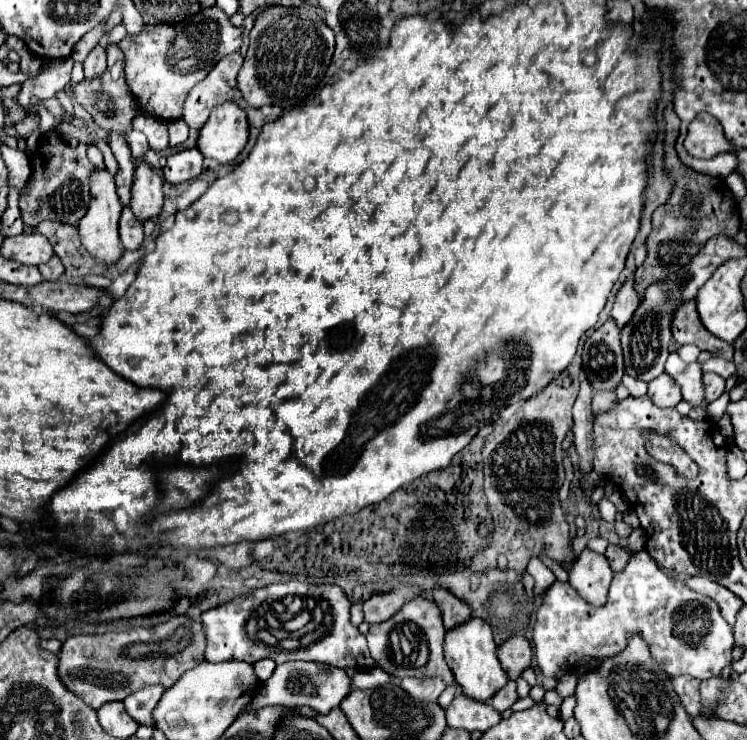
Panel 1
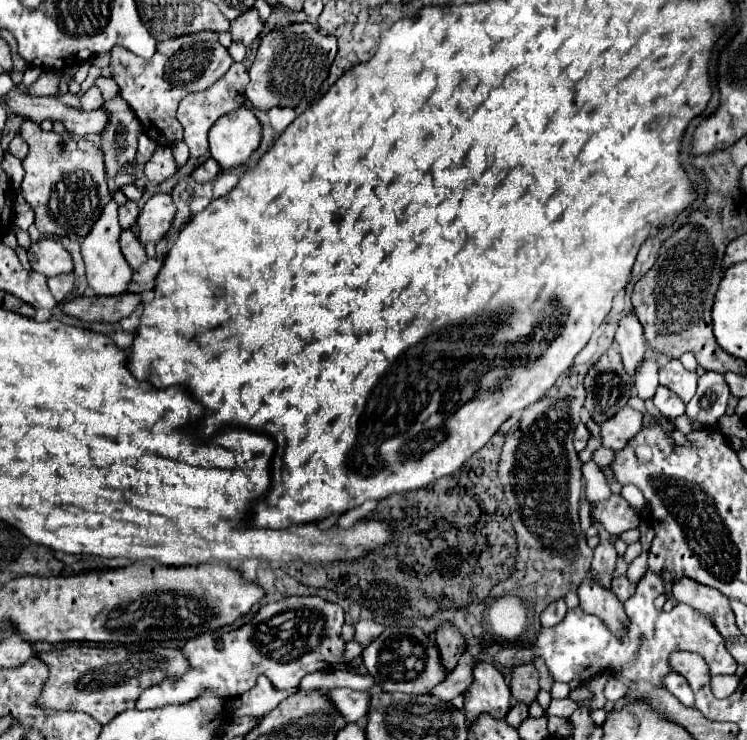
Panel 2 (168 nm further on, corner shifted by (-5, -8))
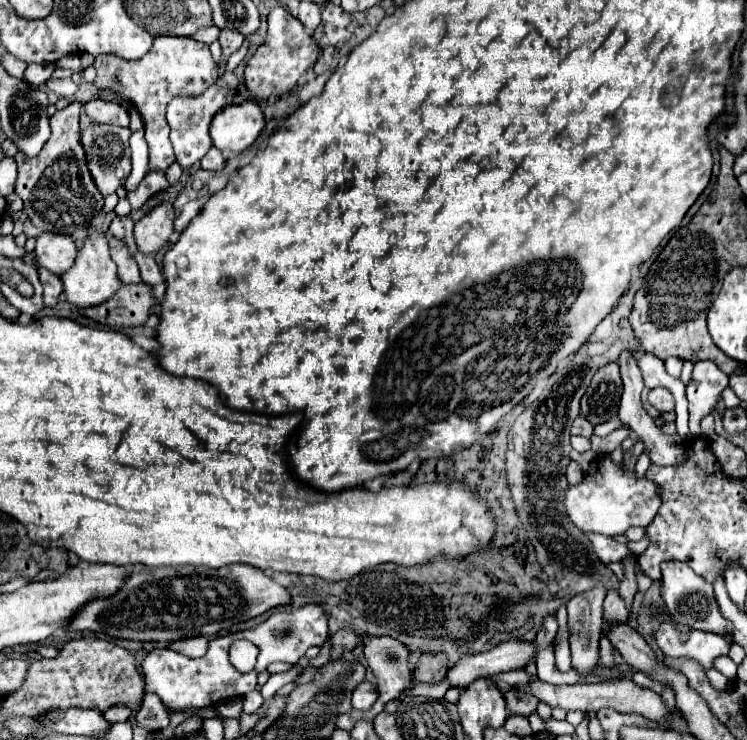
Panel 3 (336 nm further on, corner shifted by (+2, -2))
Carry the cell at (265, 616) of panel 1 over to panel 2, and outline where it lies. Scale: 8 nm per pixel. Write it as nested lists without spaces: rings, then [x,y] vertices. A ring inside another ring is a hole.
[[[289,596],[285,600],[267,604],[255,614],[255,618],[249,624],[241,626],[235,632],[211,632],[211,634],[203,634],[195,640],[189,640],[183,646],[183,654],[189,660],[191,670],[185,672],[183,676],[169,676],[161,684],[147,688],[139,696],[137,708],[147,710],[147,708],[161,708],[165,704],[189,704],[189,702],[197,700],[205,690],[211,690],[219,698],[235,698],[235,696],[241,696],[243,692],[251,690],[255,686],[255,680],[259,674],[265,674],[271,680],[271,684],[279,690],[297,688],[305,674],[345,666],[345,660],[343,660],[345,642],[341,640],[343,618],[345,618],[345,614],[339,604],[327,602],[319,596]]]

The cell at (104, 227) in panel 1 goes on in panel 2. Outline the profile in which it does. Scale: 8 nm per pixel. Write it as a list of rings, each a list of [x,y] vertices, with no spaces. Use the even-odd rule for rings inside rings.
[[[111,200],[105,210],[103,216],[95,222],[95,228],[85,236],[83,244],[81,244],[81,254],[85,260],[85,268],[87,268],[87,284],[93,290],[93,294],[97,296],[117,296],[127,292],[127,286],[131,282],[133,270],[129,268],[127,260],[123,258],[121,250],[119,250],[119,222],[117,222],[117,204],[115,200]]]

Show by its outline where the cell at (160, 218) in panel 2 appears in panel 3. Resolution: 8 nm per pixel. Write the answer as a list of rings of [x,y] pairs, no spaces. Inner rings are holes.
[[[162,202],[156,208],[152,208],[134,226],[134,238],[136,238],[138,248],[144,254],[154,256],[174,232],[172,222],[174,222],[174,210],[170,202]]]

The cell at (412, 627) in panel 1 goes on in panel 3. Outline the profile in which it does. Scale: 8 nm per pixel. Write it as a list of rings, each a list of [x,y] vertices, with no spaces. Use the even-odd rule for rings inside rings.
[[[364,636],[364,658],[376,676],[376,682],[384,688],[378,700],[380,704],[376,702],[380,710],[384,708],[386,698],[392,700],[412,686],[412,670],[408,666],[410,650],[396,638]]]

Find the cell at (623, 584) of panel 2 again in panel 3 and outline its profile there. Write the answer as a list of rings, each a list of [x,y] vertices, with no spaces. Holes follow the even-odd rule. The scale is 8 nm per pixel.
[[[608,592],[606,600],[604,600],[604,622],[608,622],[608,624],[626,622],[626,616],[628,616],[628,608],[626,608],[626,602],[622,600],[620,592]]]

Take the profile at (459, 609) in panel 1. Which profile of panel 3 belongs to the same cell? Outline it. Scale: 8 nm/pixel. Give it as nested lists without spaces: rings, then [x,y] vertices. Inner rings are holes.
[[[424,652],[420,654],[414,670],[416,682],[432,682],[438,684],[444,680],[444,674],[448,672],[448,658],[444,652]]]

